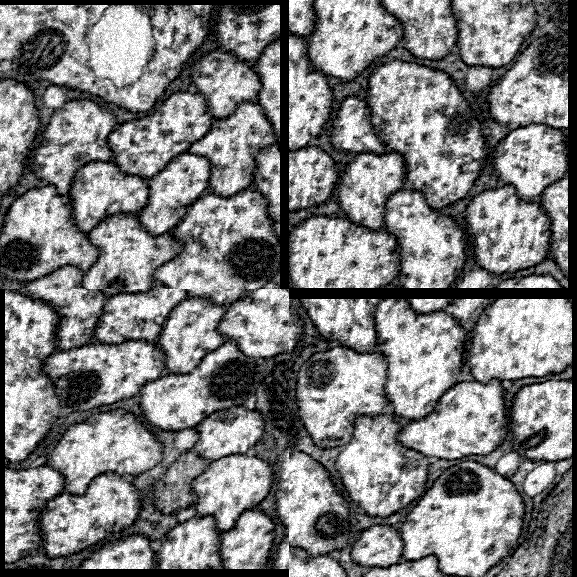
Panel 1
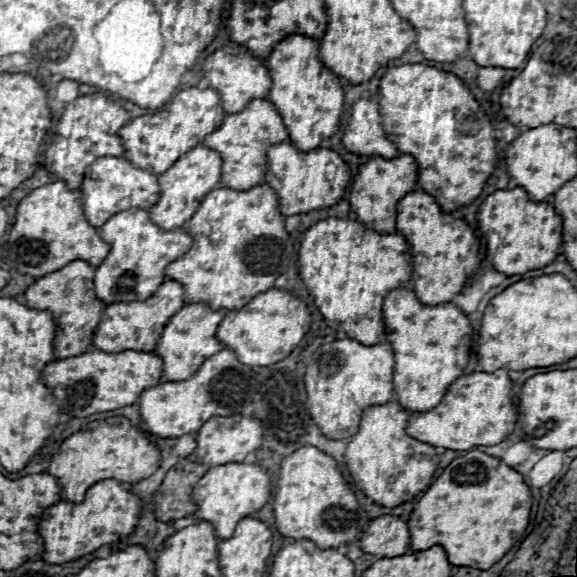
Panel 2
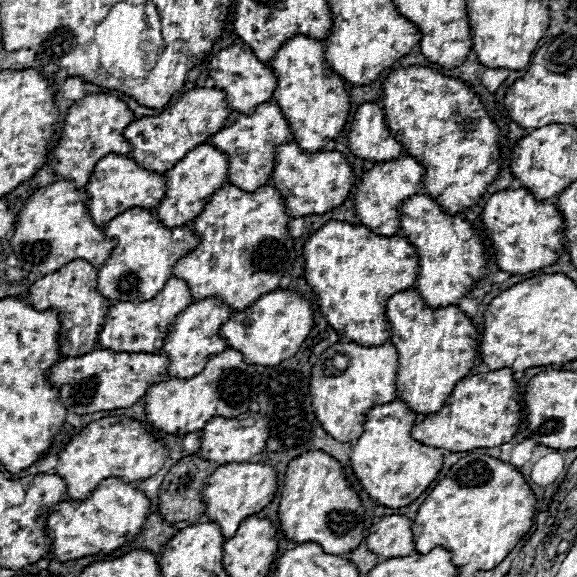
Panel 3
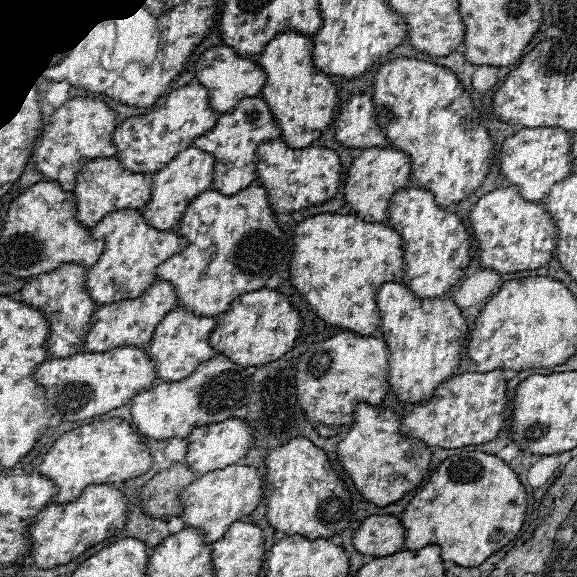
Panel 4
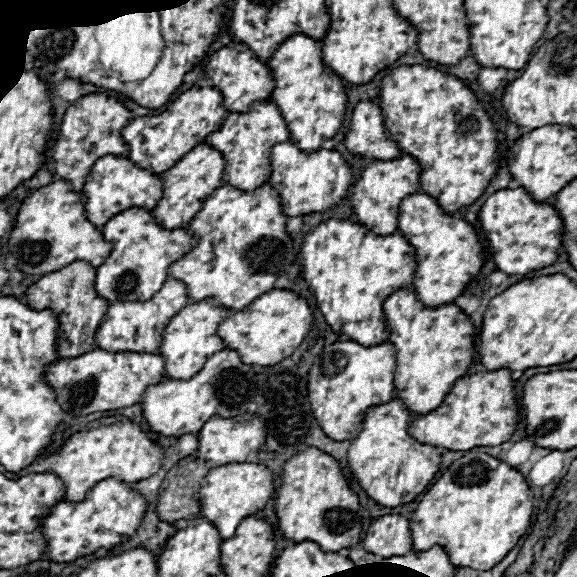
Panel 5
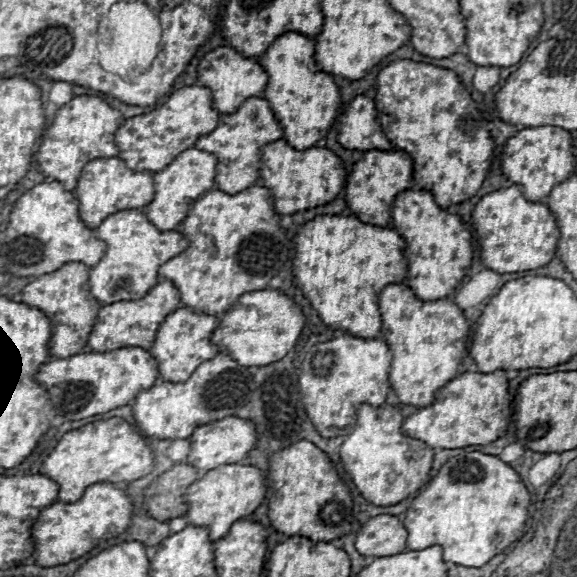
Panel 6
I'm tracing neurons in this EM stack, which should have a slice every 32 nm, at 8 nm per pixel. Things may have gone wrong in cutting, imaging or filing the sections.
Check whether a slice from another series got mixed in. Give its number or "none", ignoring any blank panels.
none

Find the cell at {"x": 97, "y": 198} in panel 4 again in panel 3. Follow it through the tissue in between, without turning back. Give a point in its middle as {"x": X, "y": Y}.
{"x": 118, "y": 183}

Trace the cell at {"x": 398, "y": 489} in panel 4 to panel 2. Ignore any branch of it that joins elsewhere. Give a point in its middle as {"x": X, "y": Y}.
{"x": 391, "y": 468}

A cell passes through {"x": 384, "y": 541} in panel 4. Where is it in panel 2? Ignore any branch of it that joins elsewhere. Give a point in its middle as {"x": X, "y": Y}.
{"x": 389, "y": 536}

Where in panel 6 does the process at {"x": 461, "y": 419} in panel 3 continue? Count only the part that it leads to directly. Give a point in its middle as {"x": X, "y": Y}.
{"x": 474, "y": 409}

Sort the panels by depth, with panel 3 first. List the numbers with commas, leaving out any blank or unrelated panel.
3, 5, 2, 1, 6, 4

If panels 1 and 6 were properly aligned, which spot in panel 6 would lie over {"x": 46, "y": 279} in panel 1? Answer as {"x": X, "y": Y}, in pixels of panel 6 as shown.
{"x": 55, "y": 274}

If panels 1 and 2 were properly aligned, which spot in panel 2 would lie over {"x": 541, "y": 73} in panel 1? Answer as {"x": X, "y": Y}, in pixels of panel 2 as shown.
{"x": 551, "y": 74}

